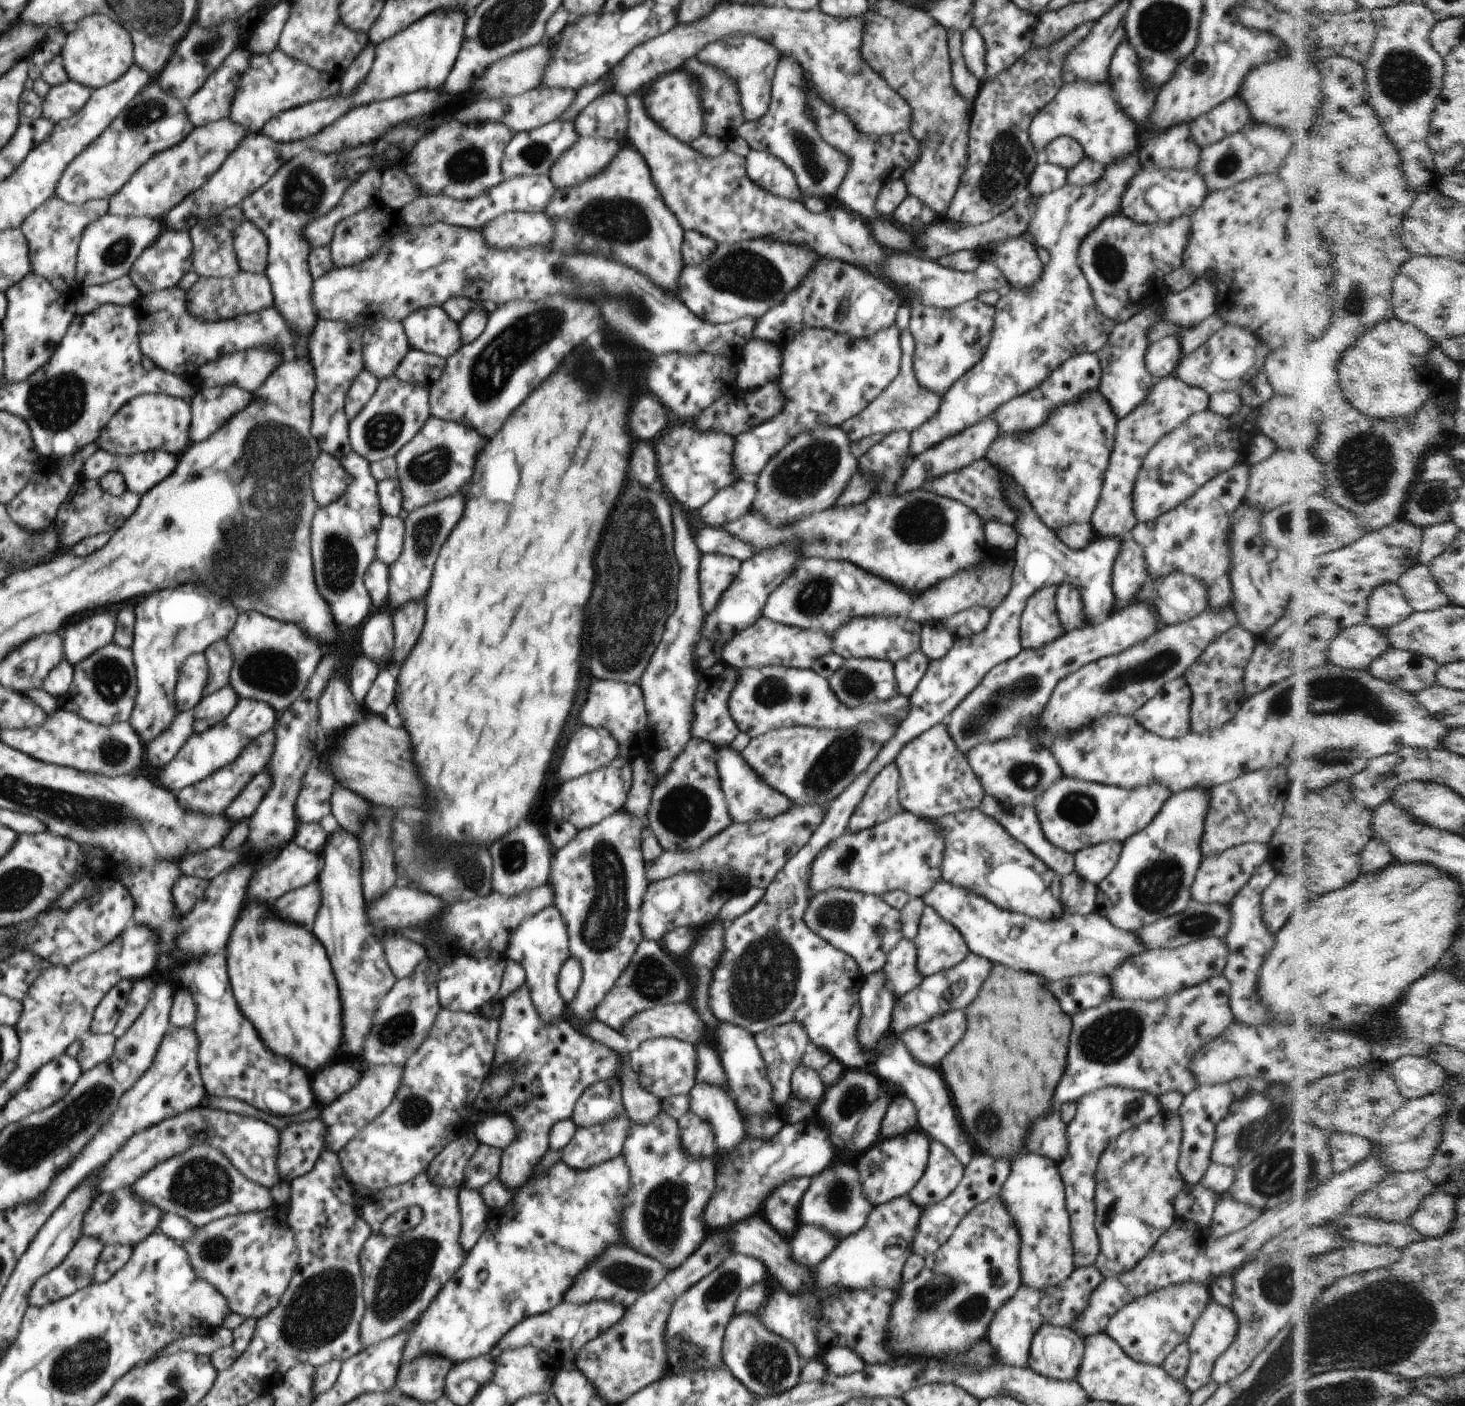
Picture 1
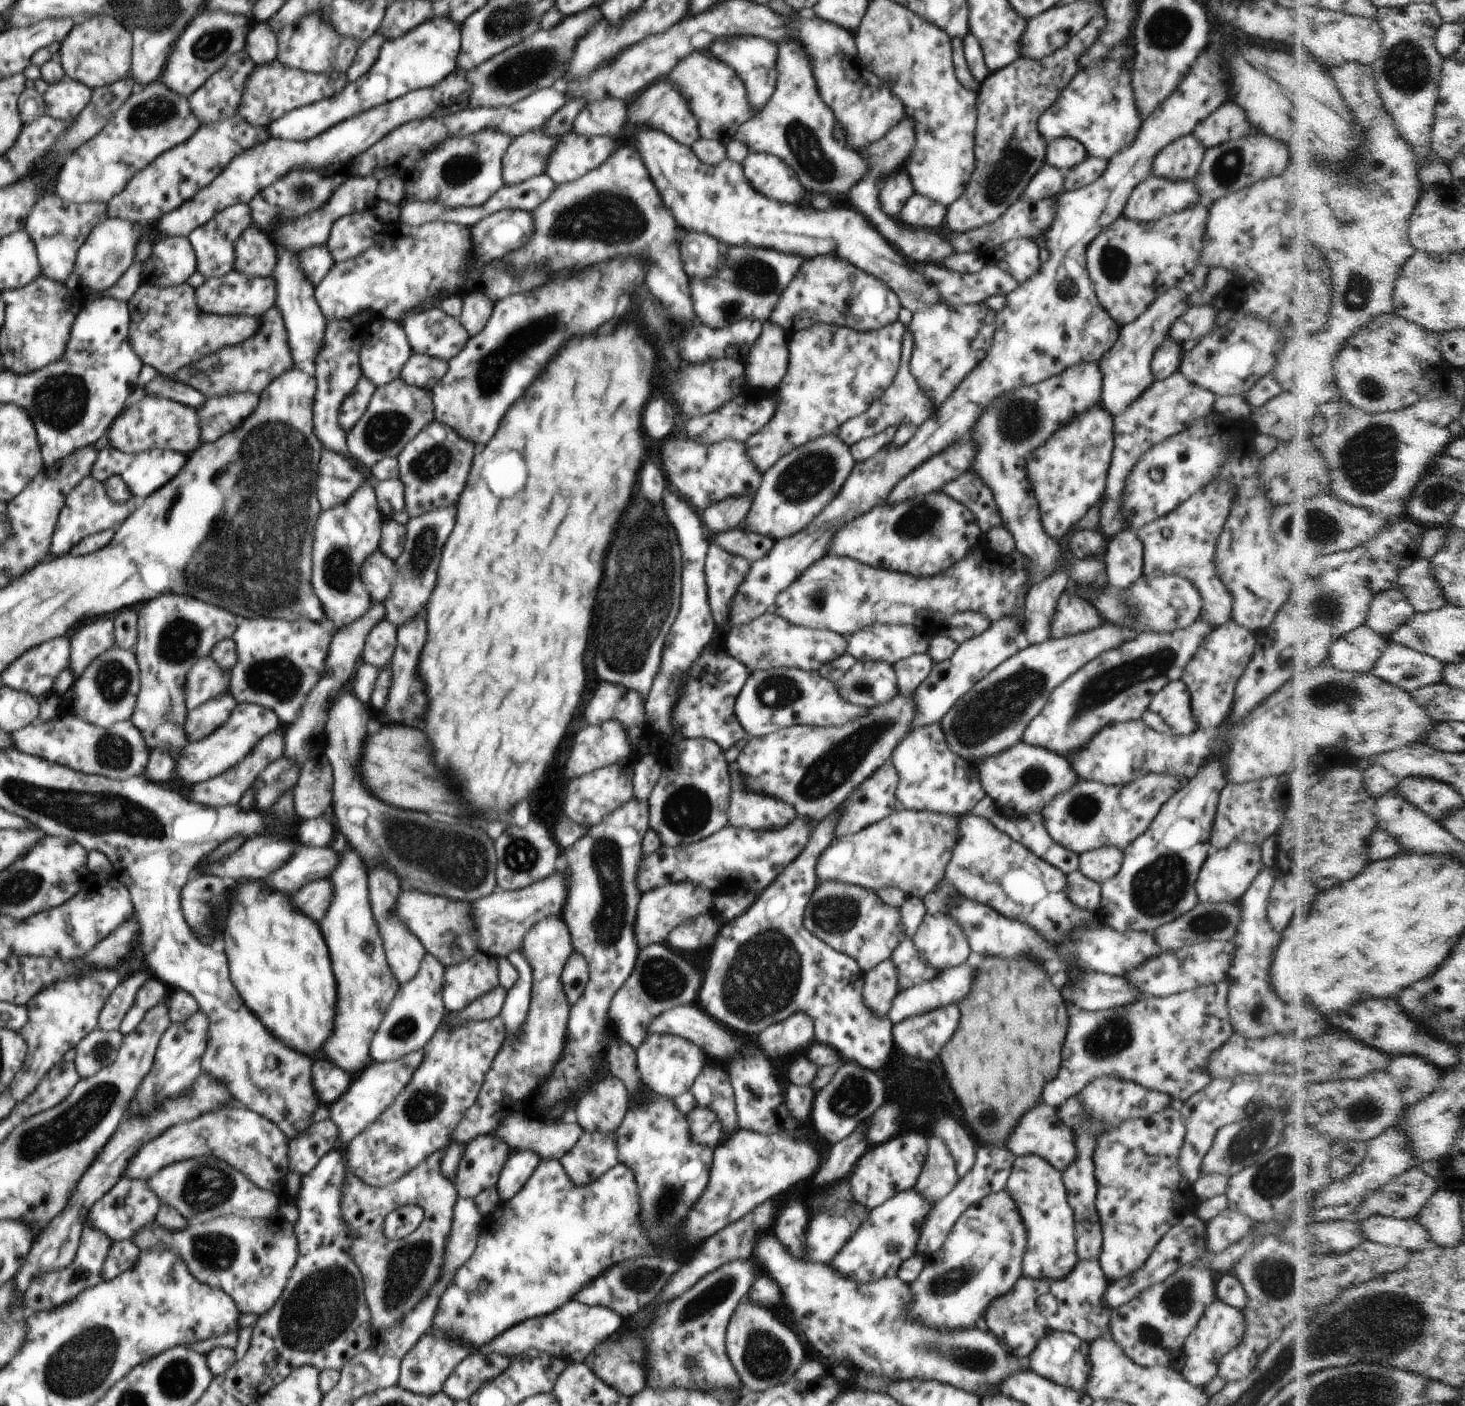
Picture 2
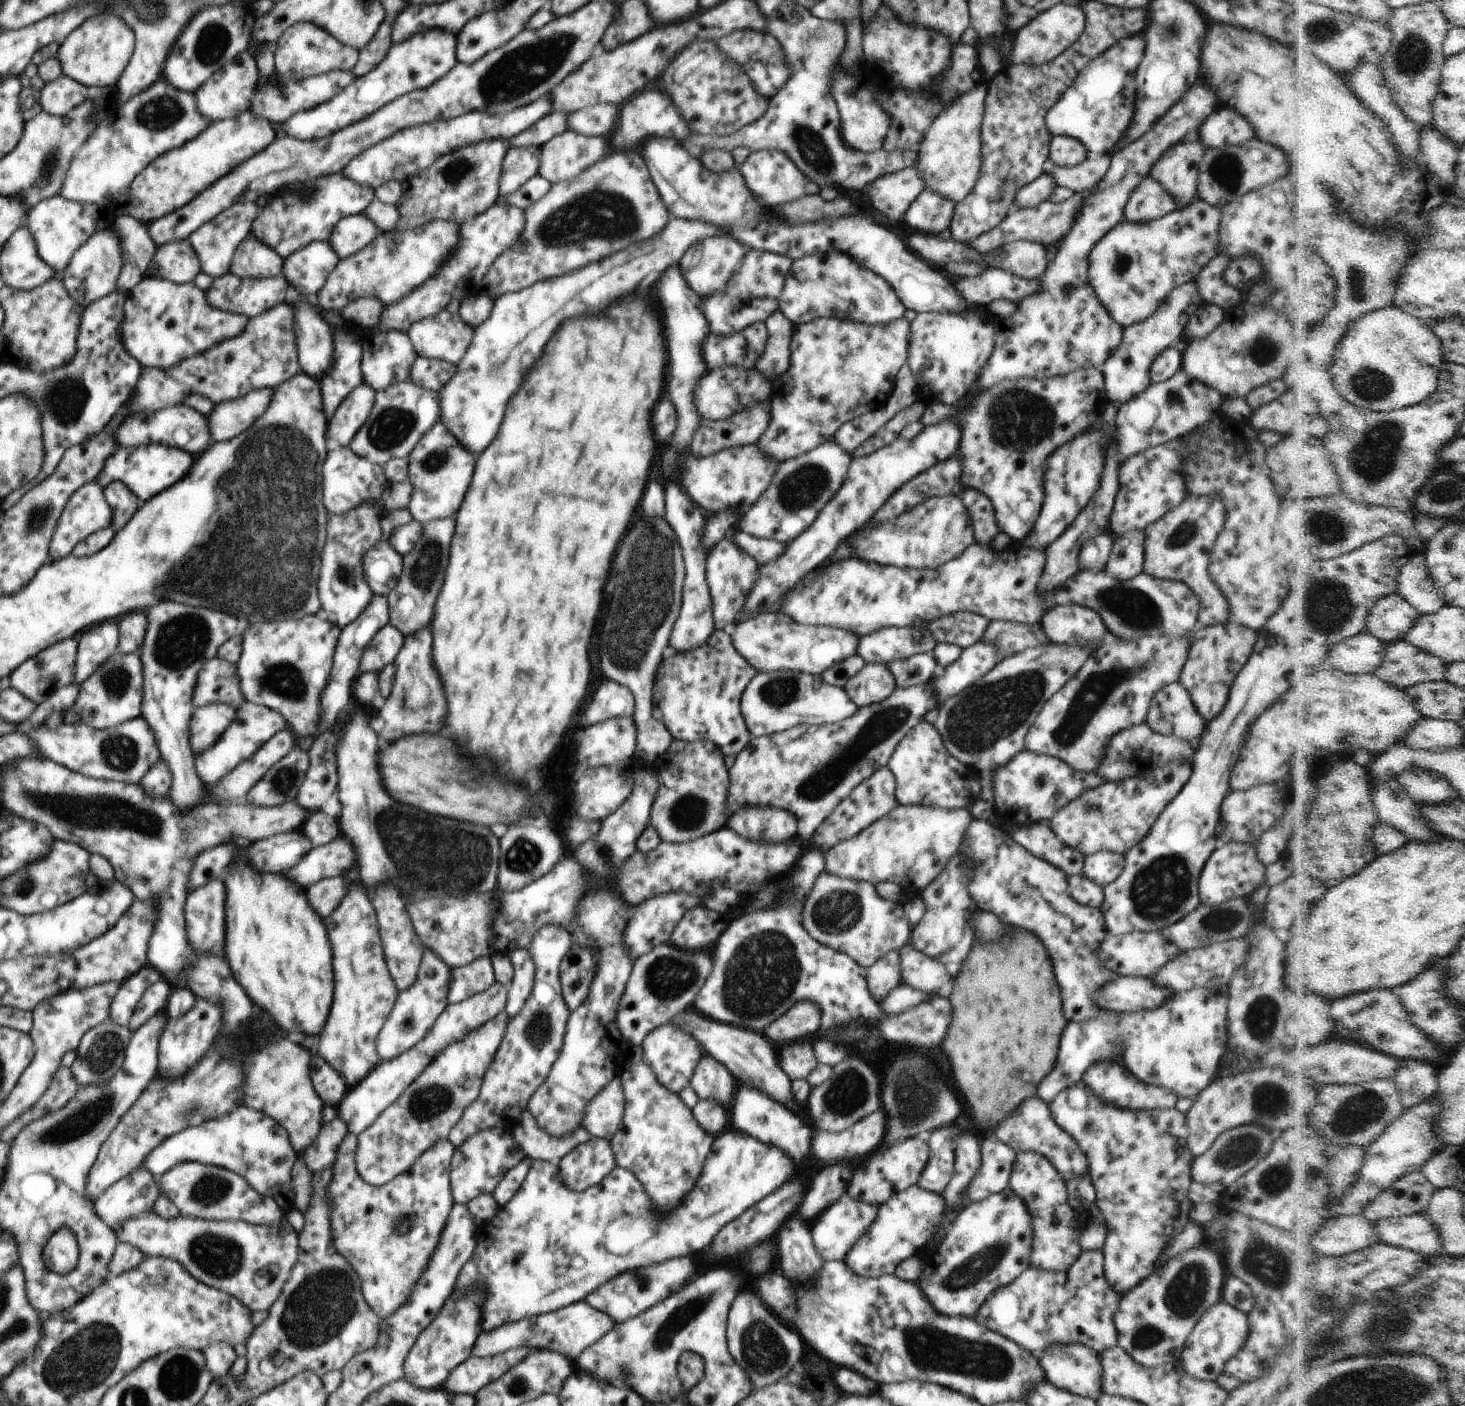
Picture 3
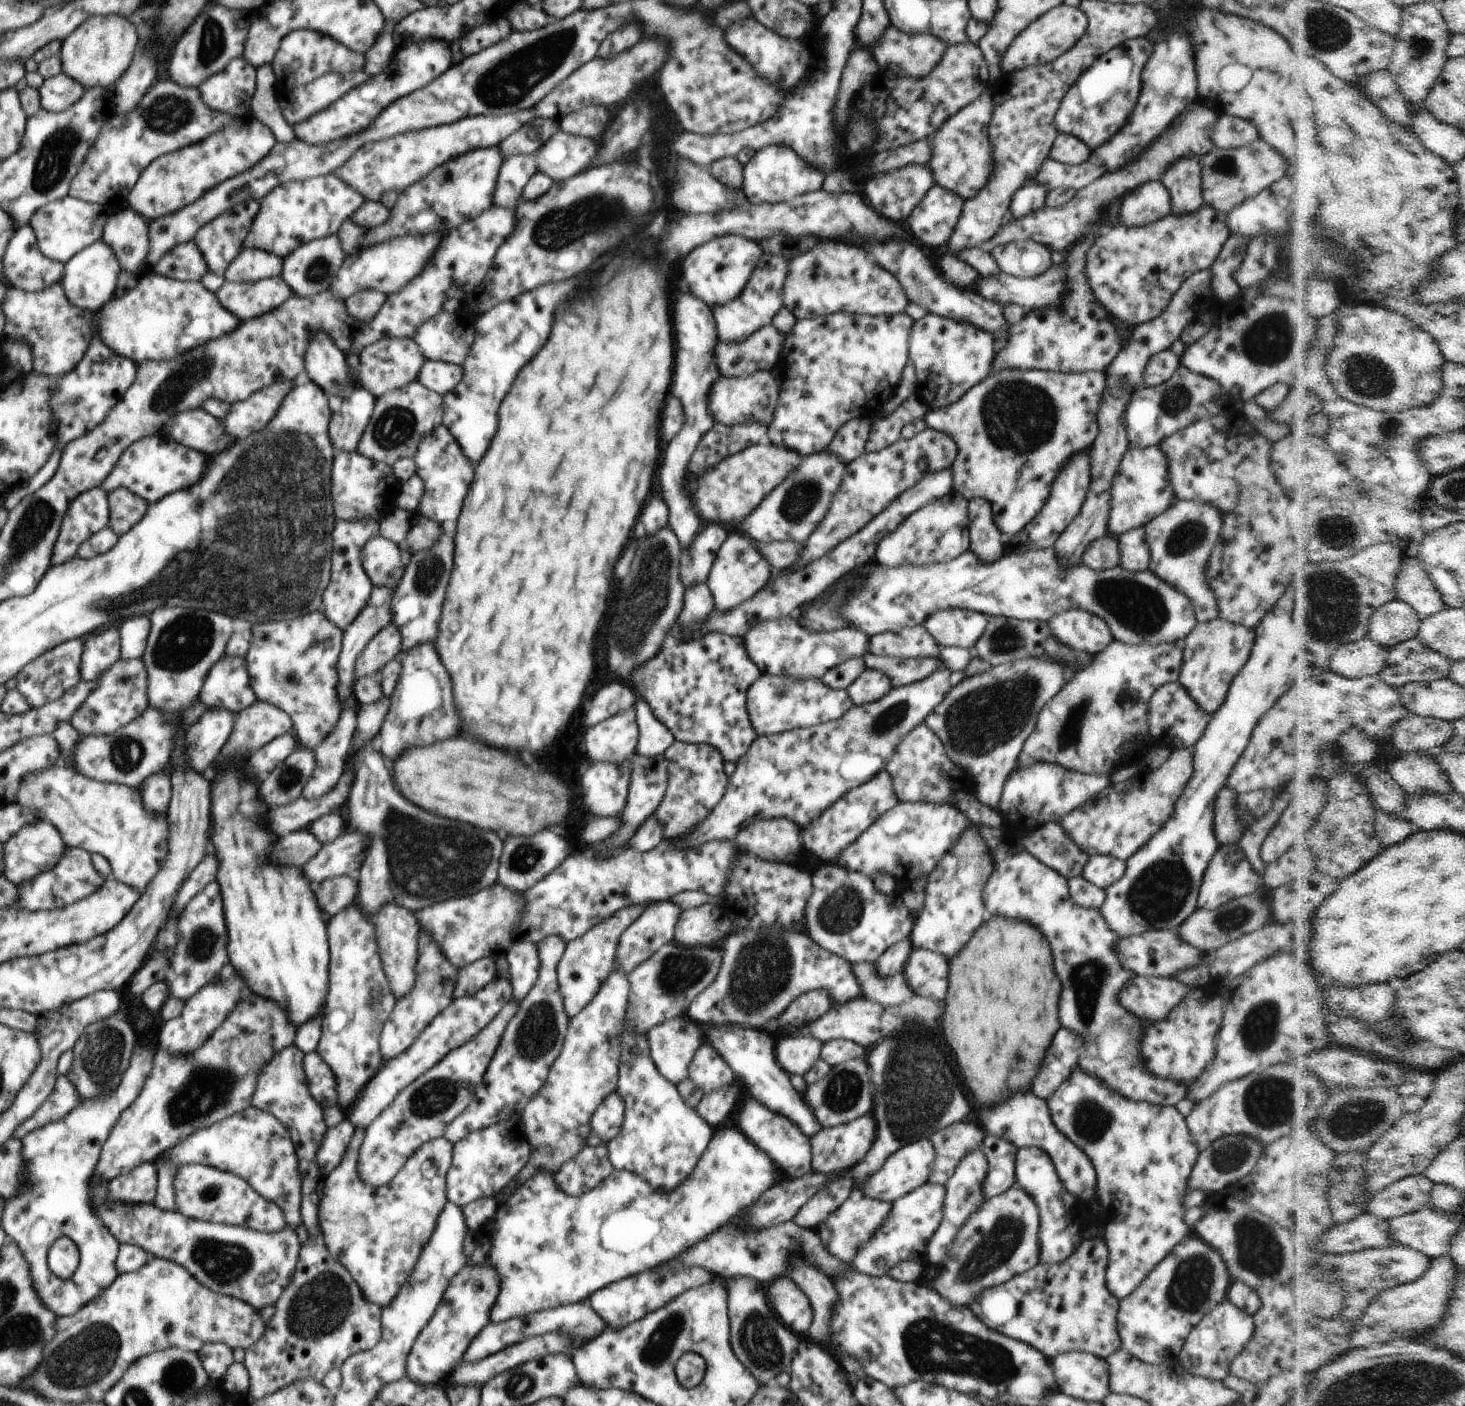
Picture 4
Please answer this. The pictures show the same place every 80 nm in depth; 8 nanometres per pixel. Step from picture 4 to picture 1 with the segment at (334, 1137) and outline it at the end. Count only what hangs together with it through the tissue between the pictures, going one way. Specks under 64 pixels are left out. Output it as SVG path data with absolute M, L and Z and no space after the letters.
M322 1119L291 1124L282 1129L280 1156L277 1167L282 1181L290 1183L314 1168L318 1157L325 1149L325 1138L329 1127Z

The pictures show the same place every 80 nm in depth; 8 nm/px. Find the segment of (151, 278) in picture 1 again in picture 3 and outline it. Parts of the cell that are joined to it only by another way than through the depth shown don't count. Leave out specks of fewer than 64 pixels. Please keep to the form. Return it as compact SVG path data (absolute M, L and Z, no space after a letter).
M184 239L158 247L145 270L145 276L175 283L189 283L194 281L200 272L200 259L191 242Z

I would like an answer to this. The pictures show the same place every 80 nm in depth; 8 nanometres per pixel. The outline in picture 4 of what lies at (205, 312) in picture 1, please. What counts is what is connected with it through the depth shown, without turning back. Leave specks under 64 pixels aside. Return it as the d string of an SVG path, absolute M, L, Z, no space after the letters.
M281 277L257 282L229 282L215 293L222 308L226 308L240 321L263 316L286 302L291 289Z

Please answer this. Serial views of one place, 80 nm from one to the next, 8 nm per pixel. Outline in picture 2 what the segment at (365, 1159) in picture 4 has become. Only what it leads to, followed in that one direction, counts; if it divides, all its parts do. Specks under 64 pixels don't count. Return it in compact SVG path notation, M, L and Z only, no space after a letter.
M500 1015L485 1021L465 1023L453 1029L442 1022L424 1047L425 1055L411 1081L372 1124L349 1142L346 1164L348 1169L367 1185L381 1187L409 1173L442 1147L448 1147L452 1143L454 1129L464 1113L476 1102L486 1073L505 1043L506 1032Z

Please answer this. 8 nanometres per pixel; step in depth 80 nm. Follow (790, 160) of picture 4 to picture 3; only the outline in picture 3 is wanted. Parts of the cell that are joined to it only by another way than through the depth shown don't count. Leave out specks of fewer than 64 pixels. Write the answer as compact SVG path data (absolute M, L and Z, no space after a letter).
M766 149L751 152L738 169L748 190L764 207L775 207L821 191L819 184L806 176L784 151Z

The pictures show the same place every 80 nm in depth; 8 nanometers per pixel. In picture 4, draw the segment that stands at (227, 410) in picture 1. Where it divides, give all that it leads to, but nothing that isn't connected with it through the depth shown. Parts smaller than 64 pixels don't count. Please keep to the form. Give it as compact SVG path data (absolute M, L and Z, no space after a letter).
M294 381L278 382L254 392L247 400L230 406L230 412L222 418L224 430L234 438L246 438L252 432L262 430L278 412L278 406L286 392L294 388Z

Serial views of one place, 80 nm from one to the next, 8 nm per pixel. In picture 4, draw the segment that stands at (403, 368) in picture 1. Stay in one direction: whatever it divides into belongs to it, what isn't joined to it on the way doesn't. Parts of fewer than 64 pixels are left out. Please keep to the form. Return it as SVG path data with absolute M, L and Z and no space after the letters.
M426 359L416 380L425 388L444 397L462 380L462 365Z

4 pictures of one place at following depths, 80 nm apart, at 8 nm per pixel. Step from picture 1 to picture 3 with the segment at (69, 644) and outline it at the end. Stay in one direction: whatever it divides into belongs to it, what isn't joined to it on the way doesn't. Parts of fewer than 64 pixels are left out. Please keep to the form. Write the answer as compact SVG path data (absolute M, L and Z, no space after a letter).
M115 620L90 627L78 636L74 682L82 684L96 669L117 652L119 628Z

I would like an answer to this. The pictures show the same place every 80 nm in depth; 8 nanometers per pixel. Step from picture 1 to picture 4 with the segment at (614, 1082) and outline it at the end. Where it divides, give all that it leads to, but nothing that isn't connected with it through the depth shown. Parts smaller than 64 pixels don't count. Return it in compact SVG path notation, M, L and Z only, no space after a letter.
M617 1091L612 1092L596 1106L596 1112L590 1118L591 1134L607 1144L612 1138L616 1138L622 1129L624 1114L625 1105L621 1095Z

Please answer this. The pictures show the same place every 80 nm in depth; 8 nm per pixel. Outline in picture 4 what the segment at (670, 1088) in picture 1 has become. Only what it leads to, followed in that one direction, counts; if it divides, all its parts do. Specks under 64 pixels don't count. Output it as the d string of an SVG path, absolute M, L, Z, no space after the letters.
M683 1015L672 1020L666 1020L658 1026L654 1026L647 1033L646 1040L648 1040L648 1048L650 1048L650 1058L656 1066L656 1070L674 1086L678 1086L689 1079L690 1064L692 1064L698 1048L702 1046L702 1032L700 1032L699 1027L698 1024L693 1023L687 1016Z

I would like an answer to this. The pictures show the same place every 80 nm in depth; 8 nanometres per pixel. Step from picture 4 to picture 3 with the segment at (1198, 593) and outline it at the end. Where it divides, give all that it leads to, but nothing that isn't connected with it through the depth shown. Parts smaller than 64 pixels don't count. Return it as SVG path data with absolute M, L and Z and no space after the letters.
M1186 495L1183 501L1145 529L1143 572L1159 579L1183 582L1198 599L1199 625L1212 626L1229 620L1227 598L1210 578L1208 565L1216 540L1225 527L1227 510L1216 495Z

